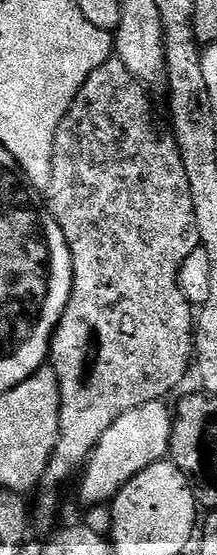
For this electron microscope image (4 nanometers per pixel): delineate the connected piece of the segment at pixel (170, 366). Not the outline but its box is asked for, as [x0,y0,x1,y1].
[43,58,200,485]

